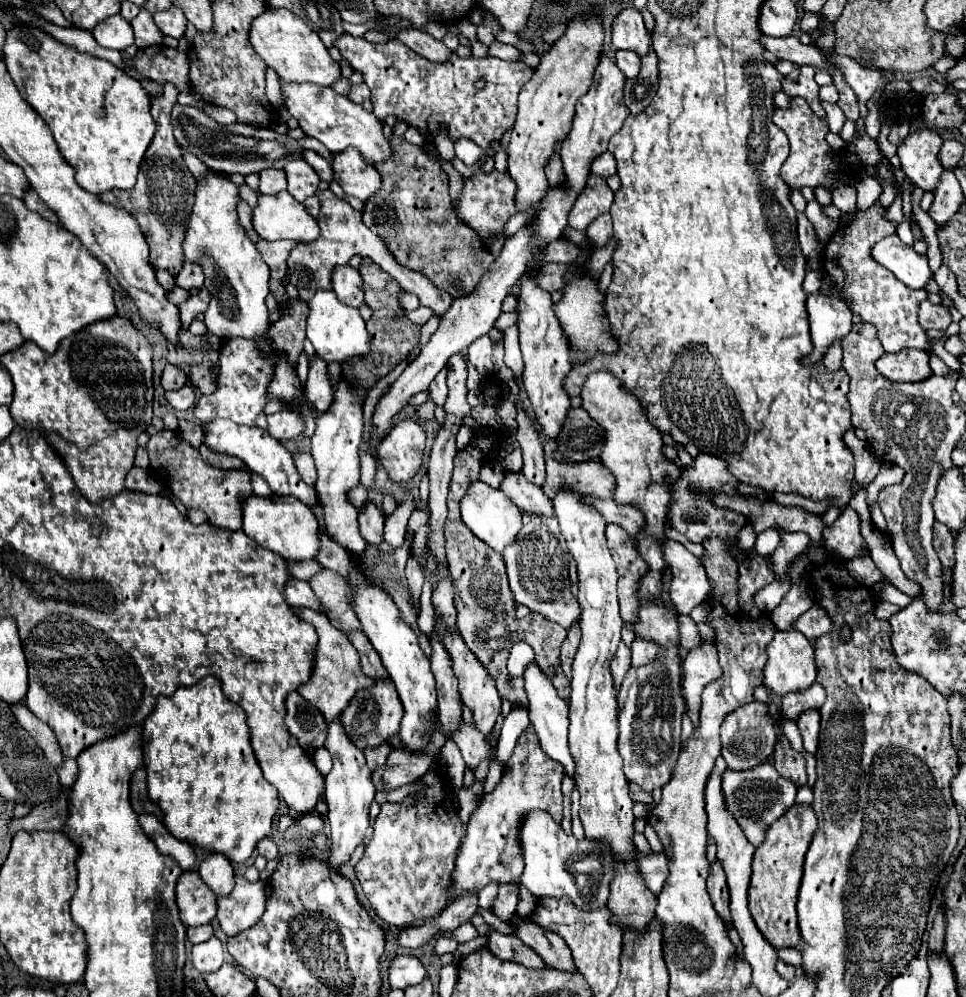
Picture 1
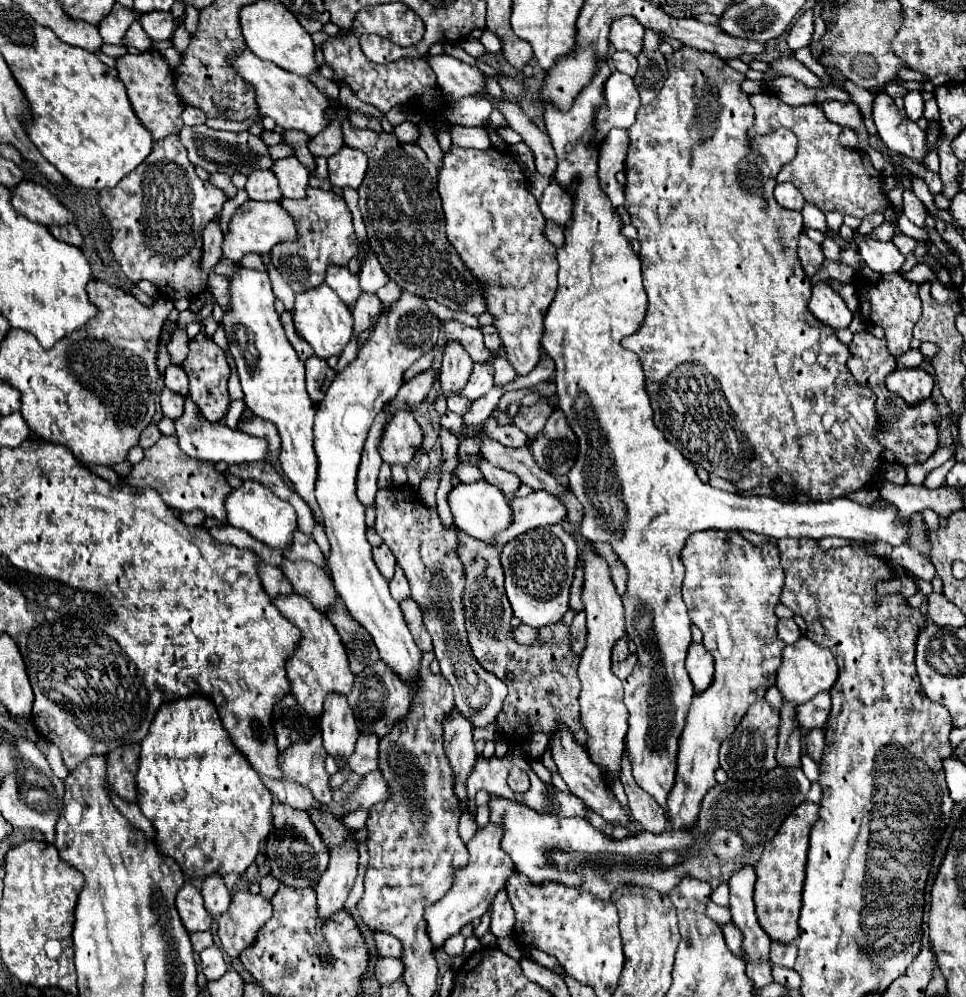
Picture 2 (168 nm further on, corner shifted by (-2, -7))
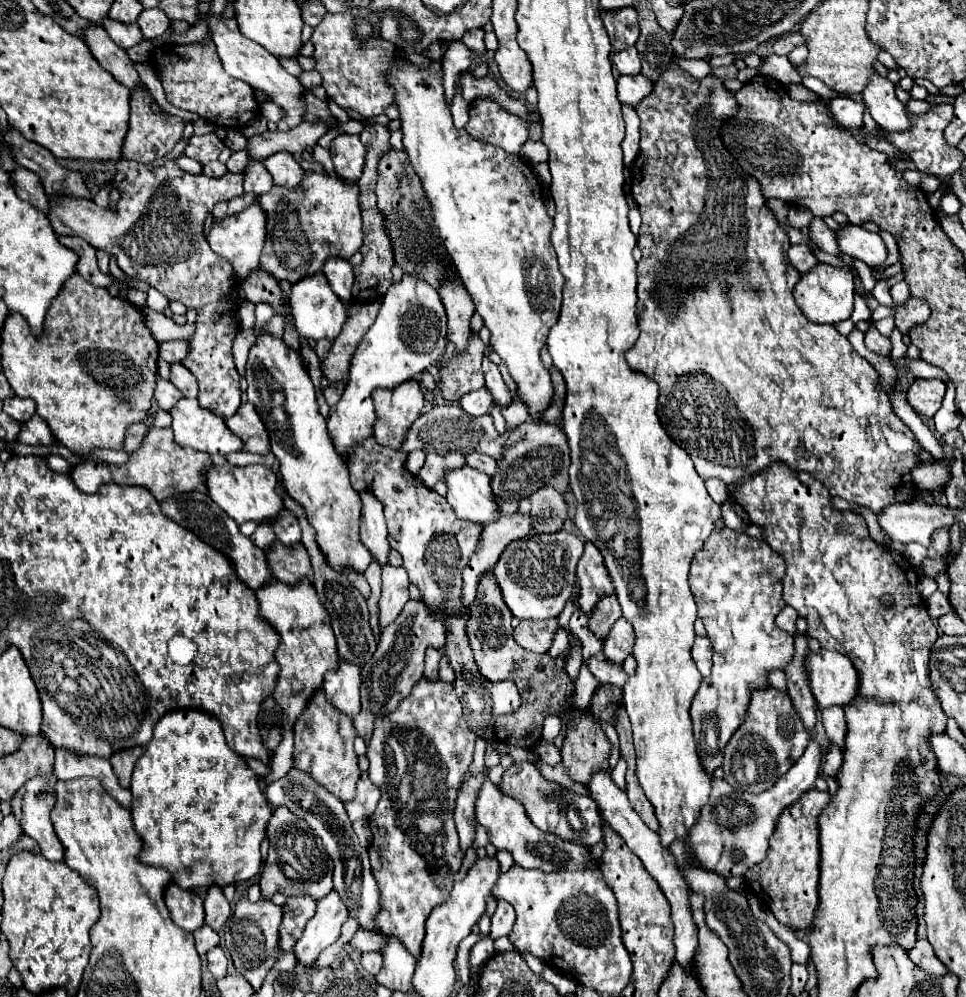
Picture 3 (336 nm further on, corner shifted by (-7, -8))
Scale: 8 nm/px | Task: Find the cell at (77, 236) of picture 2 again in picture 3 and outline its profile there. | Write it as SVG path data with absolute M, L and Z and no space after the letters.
M59 236L59 242L79 254L77 272L81 272L83 278L89 278L89 282L93 282L93 284L97 284L97 286L109 286L109 284L111 284L111 278L105 276L105 274L97 268L95 248L93 248L91 244L87 244L83 238L73 238L73 236Z

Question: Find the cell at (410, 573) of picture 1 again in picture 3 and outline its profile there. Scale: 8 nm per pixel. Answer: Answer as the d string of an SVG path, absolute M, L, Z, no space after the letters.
M427 648L427 652L425 652L425 678L429 678L429 680L437 678L439 660L441 660L441 650L439 648Z

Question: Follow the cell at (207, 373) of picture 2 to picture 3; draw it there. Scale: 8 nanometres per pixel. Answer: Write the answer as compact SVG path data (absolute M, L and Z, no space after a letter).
M125 160L117 166L113 186L121 192L117 212L103 210L87 198L51 198L47 212L51 228L55 234L79 236L95 248L109 252L127 278L147 282L169 300L179 300L187 308L199 310L195 334L189 340L191 352L183 364L199 382L199 406L221 418L233 416L241 406L239 374L231 356L231 344L239 330L239 314L237 308L231 308L227 302L235 284L233 268L209 248L203 222L215 204L233 200L237 192L243 192L243 172L209 178L181 170L175 160L163 166Z

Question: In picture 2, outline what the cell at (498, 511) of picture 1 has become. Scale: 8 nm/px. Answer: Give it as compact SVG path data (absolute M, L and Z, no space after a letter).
M472 481L472 483L458 483L450 495L448 495L448 505L452 511L454 525L464 531L466 535L480 539L484 543L490 543L492 537L500 531L504 531L512 523L512 509L508 505L508 499L490 485L488 481Z

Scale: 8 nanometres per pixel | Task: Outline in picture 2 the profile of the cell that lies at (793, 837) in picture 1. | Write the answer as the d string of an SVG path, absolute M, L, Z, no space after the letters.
M804 801L798 805L780 825L776 837L764 845L764 853L760 861L754 865L756 871L756 889L754 903L756 915L762 929L770 935L772 941L792 943L798 939L798 917L802 907L802 885L804 885L804 867L806 867L806 851L810 829L818 819L818 803Z

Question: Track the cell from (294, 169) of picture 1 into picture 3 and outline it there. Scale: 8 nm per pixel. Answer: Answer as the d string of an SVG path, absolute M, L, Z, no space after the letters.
M279 152L279 154L265 158L265 168L271 172L275 184L283 186L283 188L297 186L305 174L303 168L299 166L299 162L293 156L289 156L287 152Z

